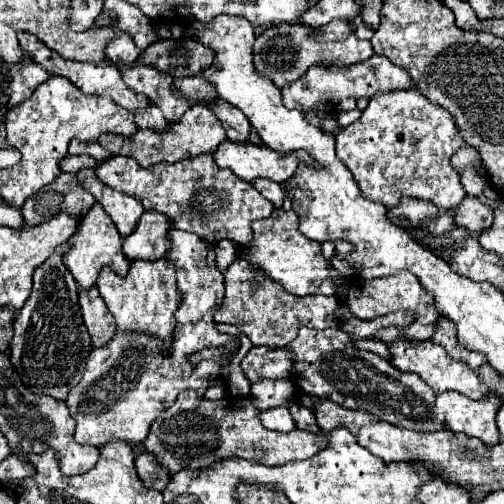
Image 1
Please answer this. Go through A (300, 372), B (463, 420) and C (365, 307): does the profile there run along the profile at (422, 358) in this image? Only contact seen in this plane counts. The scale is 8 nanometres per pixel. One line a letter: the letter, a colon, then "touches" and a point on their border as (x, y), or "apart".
A: touches (414, 373)
B: touches (463, 394)
C: touches (408, 339)

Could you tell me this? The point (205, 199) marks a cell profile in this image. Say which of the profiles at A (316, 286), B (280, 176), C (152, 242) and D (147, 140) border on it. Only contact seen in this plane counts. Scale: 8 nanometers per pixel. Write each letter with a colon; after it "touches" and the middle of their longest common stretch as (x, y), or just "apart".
A: touches (252, 228)
B: touches (229, 170)
C: touches (162, 214)
D: touches (160, 162)

